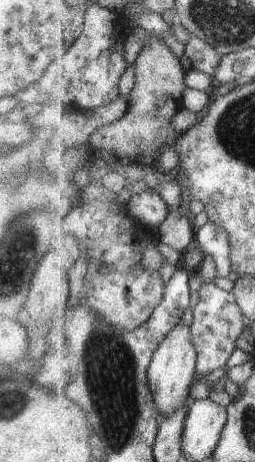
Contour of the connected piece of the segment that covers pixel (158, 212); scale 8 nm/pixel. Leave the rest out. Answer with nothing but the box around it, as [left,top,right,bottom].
[126,188,168,222]

